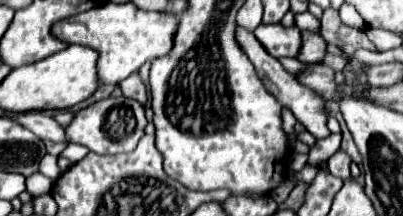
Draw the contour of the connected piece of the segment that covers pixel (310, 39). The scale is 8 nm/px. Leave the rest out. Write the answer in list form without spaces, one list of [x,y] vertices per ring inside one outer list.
[[[302,32],[302,40],[304,40],[304,46],[302,46],[298,60],[304,62],[304,64],[322,62],[324,54],[326,54],[324,38],[318,32]]]

